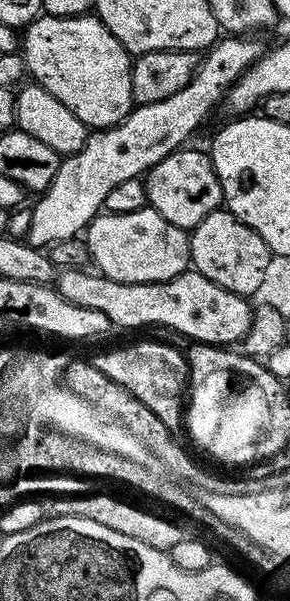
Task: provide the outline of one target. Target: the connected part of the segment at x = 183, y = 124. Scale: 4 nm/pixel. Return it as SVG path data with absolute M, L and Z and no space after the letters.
M222 37L205 52L196 73L180 93L164 97L152 105L138 105L115 127L94 129L76 153L65 156L58 164L52 185L37 196L38 204L31 210L31 225L24 242L39 249L49 248L65 239L77 239L105 208L108 193L123 181L145 176L164 157L179 150L182 143L221 104L226 91L245 70L264 54L258 37Z

